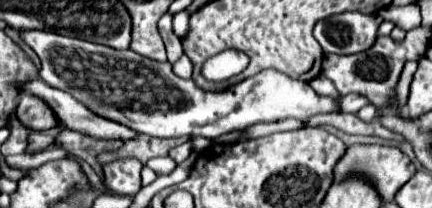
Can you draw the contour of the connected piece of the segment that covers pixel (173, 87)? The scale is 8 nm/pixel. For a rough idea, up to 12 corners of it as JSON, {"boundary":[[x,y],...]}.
{"boundary":[[21,37],[39,75],[149,137],[339,111],[275,69],[203,91],[131,49]]}

